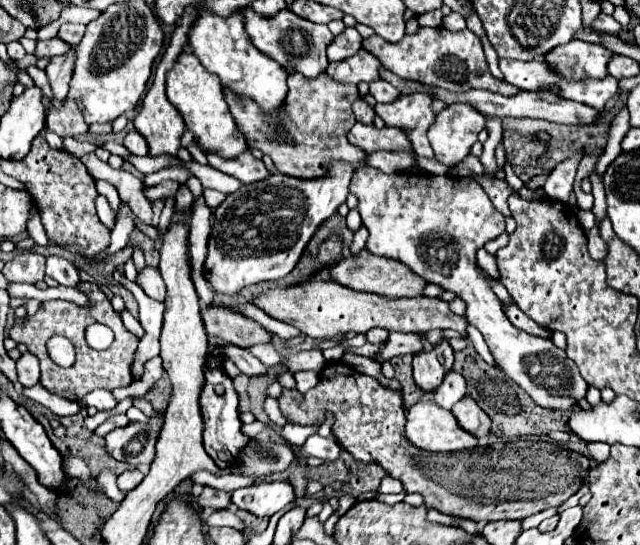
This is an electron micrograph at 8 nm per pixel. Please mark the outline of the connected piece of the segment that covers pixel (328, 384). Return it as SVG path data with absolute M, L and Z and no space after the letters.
M326 361L322 371L320 371L320 381L314 389L310 389L308 393L300 393L298 389L282 389L282 395L278 397L278 403L280 403L280 411L282 415L288 419L288 423L298 423L298 425L322 425L326 421L326 413L330 411L334 415L334 425L332 425L332 435L338 439L338 443L358 461L362 463L376 463L380 465L390 477L402 481L404 485L404 491L406 493L420 493L424 497L424 505L426 507L432 507L432 509L438 509L440 513L448 513L448 515L456 515L456 517L464 517L464 519L472 519L472 521L500 521L500 519L524 519L524 517L530 517L538 511L544 511L548 507L558 507L562 505L570 495L574 495L580 487L580 473L582 473L582 479L584 475L588 473L590 469L590 461L580 455L580 453L574 453L570 449L564 449L564 447L558 447L558 445L552 445L552 443L534 443L534 441L514 441L514 443L508 443L500 447L500 451L496 451L494 447L488 447L488 449L482 449L482 447L476 447L476 449L470 449L470 451L454 451L454 453L430 453L430 451L422 451L418 449L416 445L412 445L404 433L404 427L406 427L406 415L402 411L402 397L400 393L396 391L390 391L386 387L382 387L374 377L368 377L368 375L362 375L358 373L354 367L342 363L342 361Z

